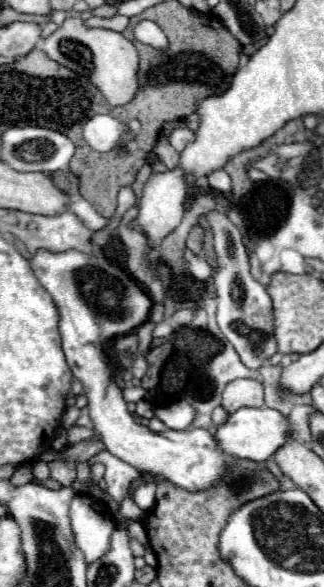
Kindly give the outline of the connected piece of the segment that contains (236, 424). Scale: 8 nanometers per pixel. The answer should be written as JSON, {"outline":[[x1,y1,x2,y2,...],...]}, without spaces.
{"outline":[[239,408,229,416,229,420,215,430,221,450,233,458,265,462,271,458,291,436,289,420,273,408]]}

